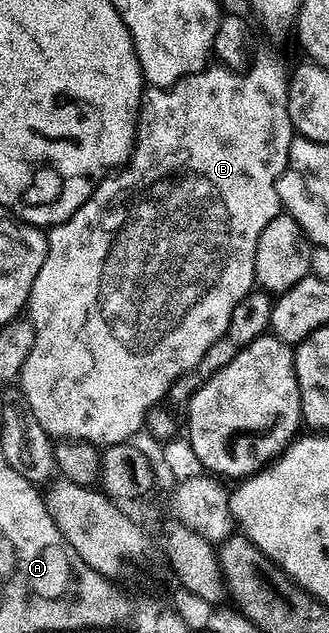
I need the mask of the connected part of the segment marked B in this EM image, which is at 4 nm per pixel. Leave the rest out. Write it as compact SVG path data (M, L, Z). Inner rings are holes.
M254 59L244 72L235 72L232 68L226 68L224 66L213 67L209 66L206 67L204 72L196 72L190 76L184 76L179 82L175 82L169 88L146 87L143 92L141 111L137 118L137 138L133 146L133 155L129 157L128 164L124 165L116 174L106 176L98 184L96 190L87 198L87 202L83 202L83 206L79 206L79 210L75 210L75 214L71 214L69 220L65 220L61 224L52 225L48 229L47 239L49 245L47 246L47 258L43 262L43 267L39 269L39 278L35 278L35 282L31 286L31 294L29 295L27 305L27 318L35 326L35 346L31 346L31 354L27 354L27 362L23 362L23 366L21 367L19 387L21 393L27 398L31 410L39 422L39 426L43 426L43 430L51 438L60 438L62 441L84 440L87 444L98 446L123 444L132 441L133 436L137 432L142 431L149 412L153 408L158 407L168 397L169 387L182 374L191 371L199 362L199 358L203 358L203 354L207 354L207 346L211 346L211 342L215 342L227 331L227 322L231 322L231 310L235 310L235 306L239 306L239 302L247 293L254 291L255 246L259 246L259 234L263 234L267 222L271 222L271 218L282 215L283 209L281 199L277 193L277 180L284 174L286 168L289 167L289 147L293 139L295 139L295 133L291 126L291 118L287 114L287 93L289 92L287 72L286 69L281 69L273 60Z

